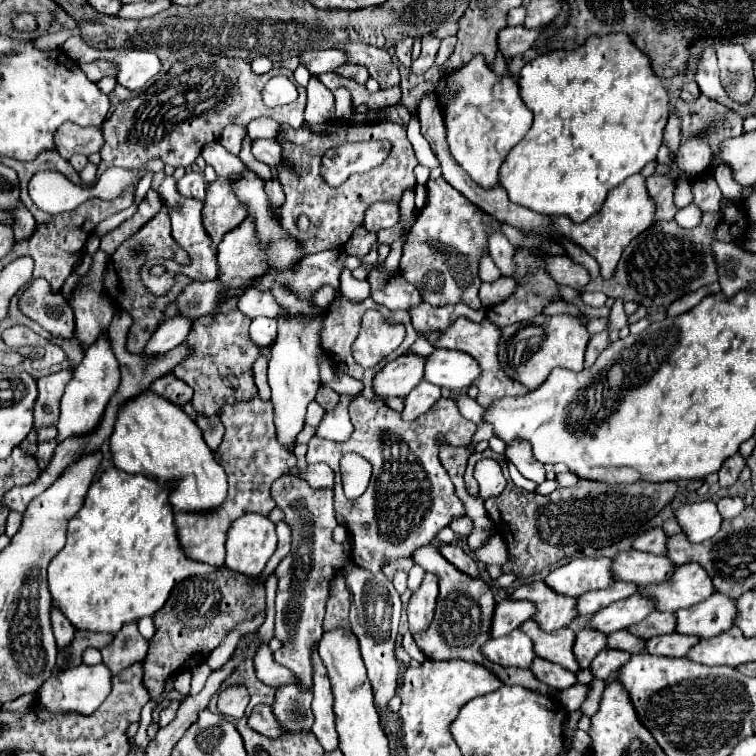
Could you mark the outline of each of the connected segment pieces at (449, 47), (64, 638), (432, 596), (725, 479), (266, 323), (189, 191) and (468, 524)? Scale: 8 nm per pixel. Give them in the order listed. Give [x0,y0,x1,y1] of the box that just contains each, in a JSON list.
[[435,37,457,65],[51,605,75,647],[409,573,437,635],[719,453,745,487],[251,317,277,347],[177,171,205,201],[449,517,473,537]]

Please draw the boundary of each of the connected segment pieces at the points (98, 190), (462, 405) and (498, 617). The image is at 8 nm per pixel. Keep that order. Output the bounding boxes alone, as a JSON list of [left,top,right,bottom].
[[89,169,131,199],[457,395,485,425],[491,597,537,637]]

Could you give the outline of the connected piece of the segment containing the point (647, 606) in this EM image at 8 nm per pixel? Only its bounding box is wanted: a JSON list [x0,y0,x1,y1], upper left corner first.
[589,591,655,635]

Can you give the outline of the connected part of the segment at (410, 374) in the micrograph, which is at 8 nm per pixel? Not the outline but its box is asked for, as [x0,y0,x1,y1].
[373,353,425,397]

